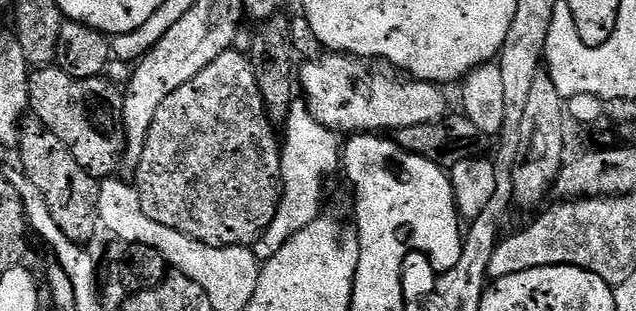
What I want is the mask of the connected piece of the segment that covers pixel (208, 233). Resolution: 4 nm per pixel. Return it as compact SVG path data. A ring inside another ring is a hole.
M237 49L224 51L219 57L215 57L215 61L211 61L211 65L207 65L207 69L203 69L203 73L195 73L195 77L187 81L187 85L175 89L175 93L168 95L163 105L159 105L153 127L147 133L143 157L137 162L135 168L135 174L137 174L135 186L139 193L139 201L143 205L143 213L147 213L151 221L159 221L159 225L167 225L167 229L179 229L179 233L187 233L187 237L203 241L203 245L252 248L261 234L271 225L279 209L279 201L283 194L281 189L282 146L278 128L269 119L268 109L265 108L264 99L260 95L259 85L256 84L255 73L252 71L249 59L242 52L240 55Z

